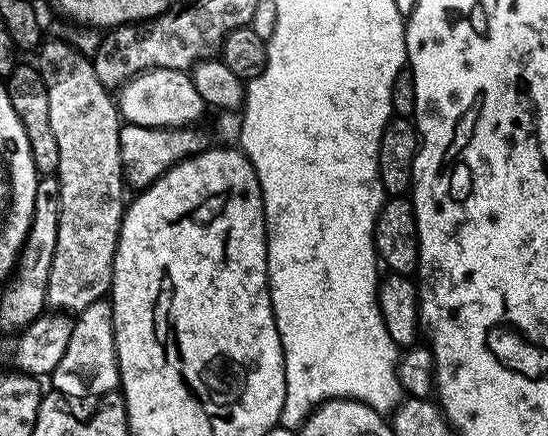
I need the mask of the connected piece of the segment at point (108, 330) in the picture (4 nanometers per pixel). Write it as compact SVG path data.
M107 298L85 306L85 310L74 317L69 346L65 346L61 362L57 362L49 377L50 387L59 395L69 396L76 402L91 402L120 387L119 359L112 318L111 301Z

